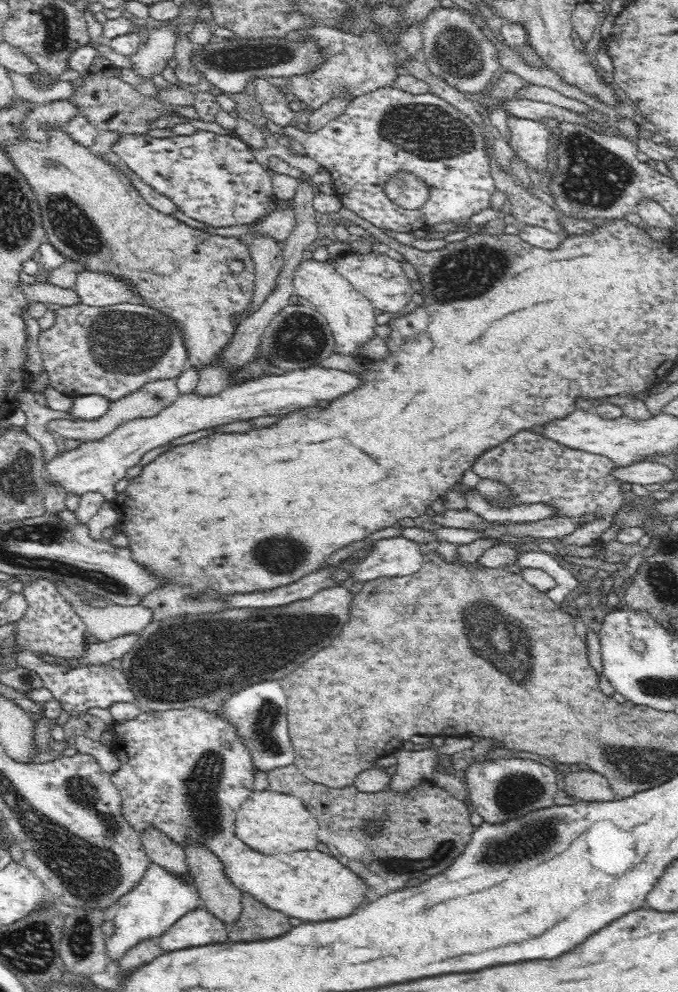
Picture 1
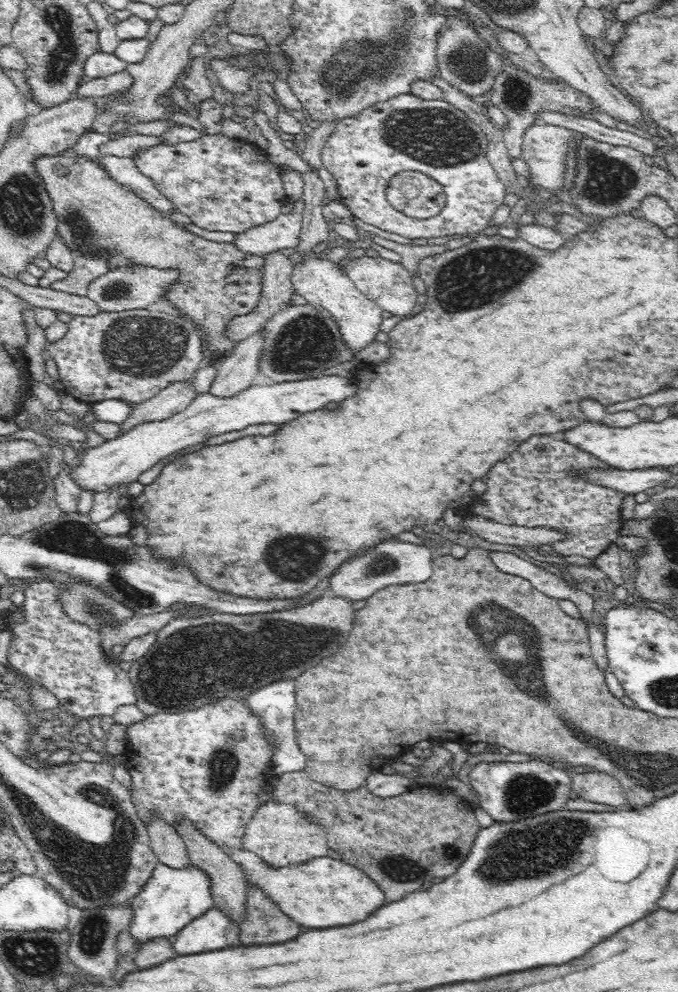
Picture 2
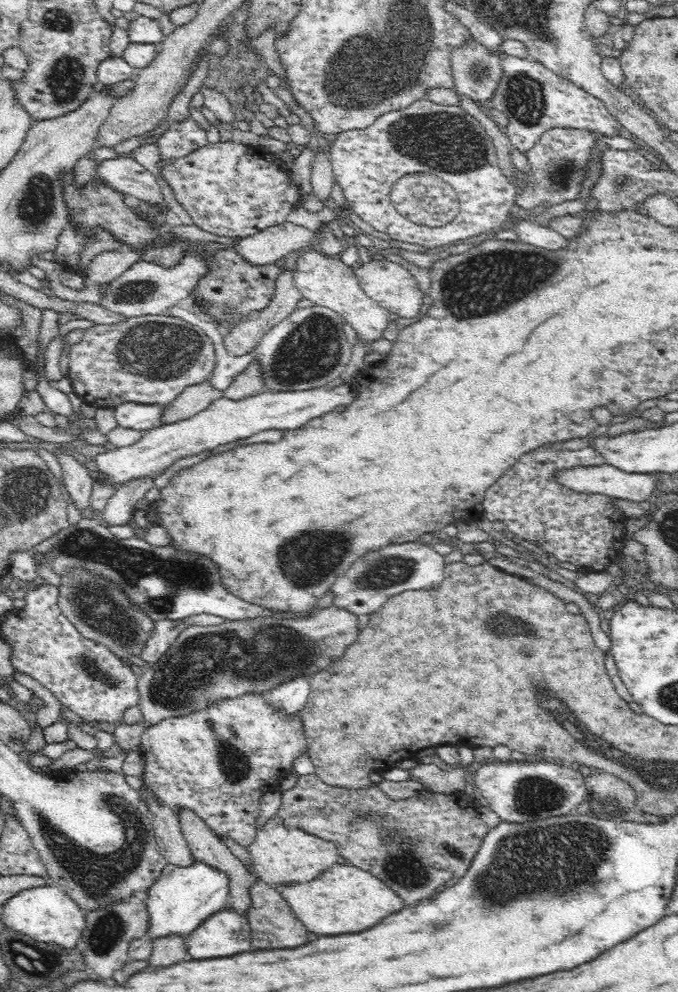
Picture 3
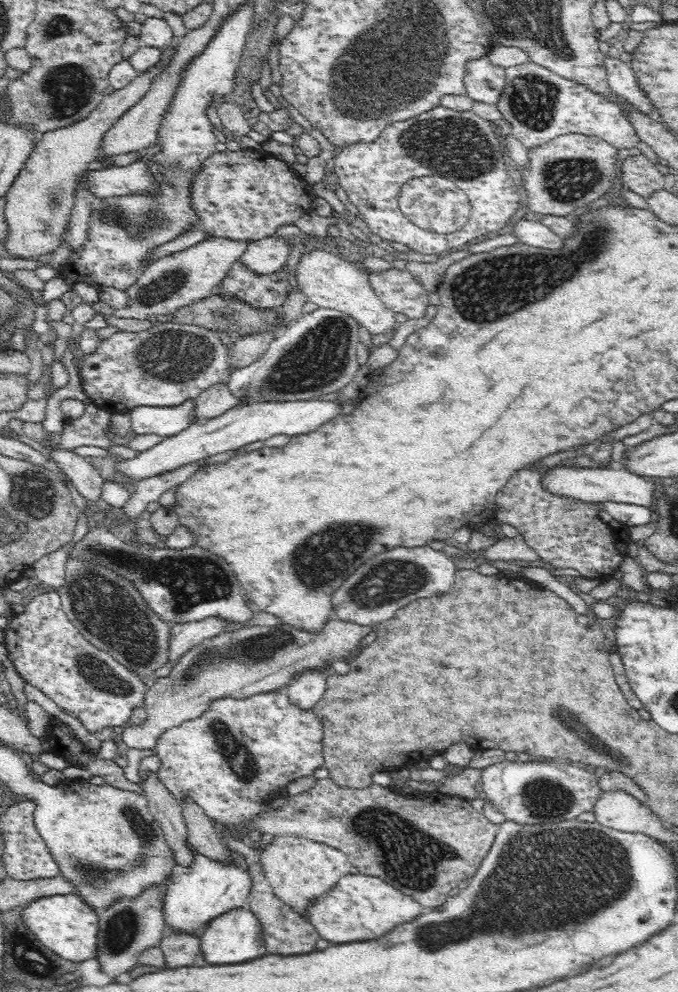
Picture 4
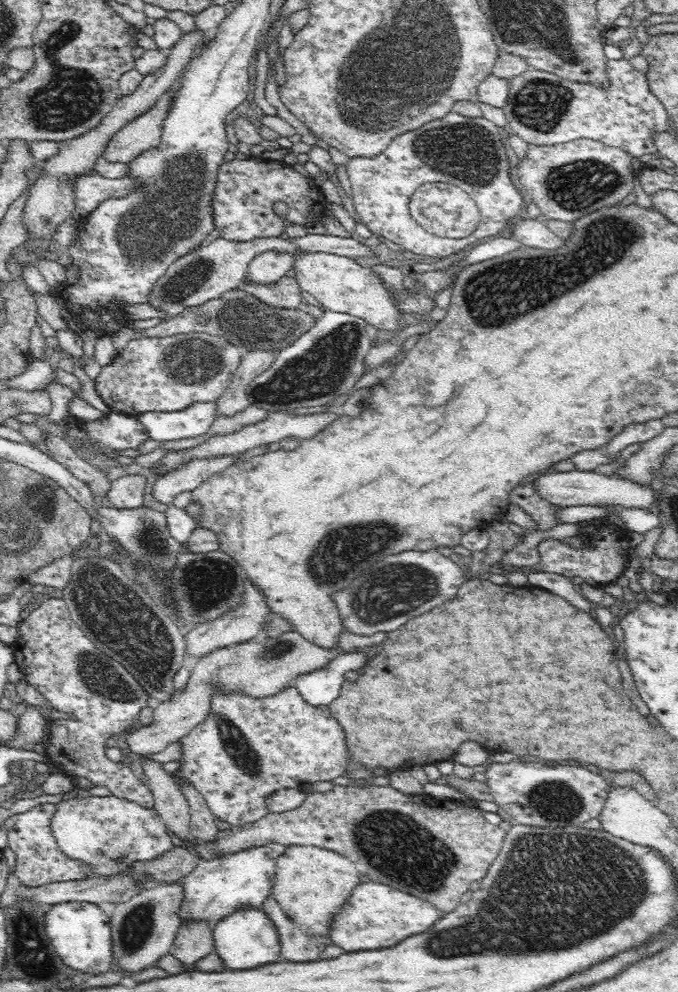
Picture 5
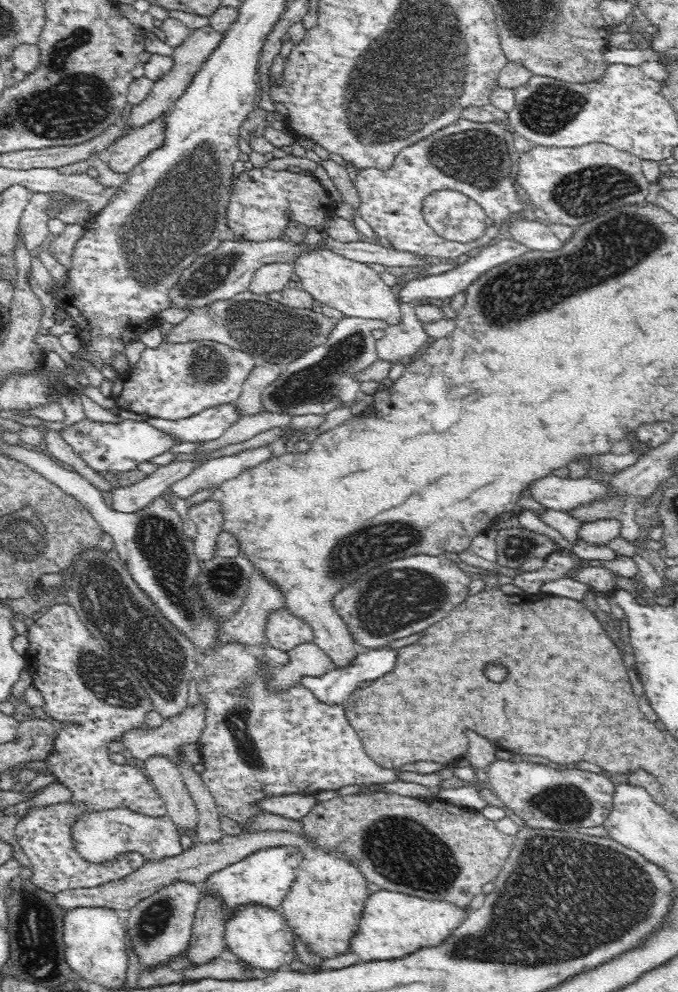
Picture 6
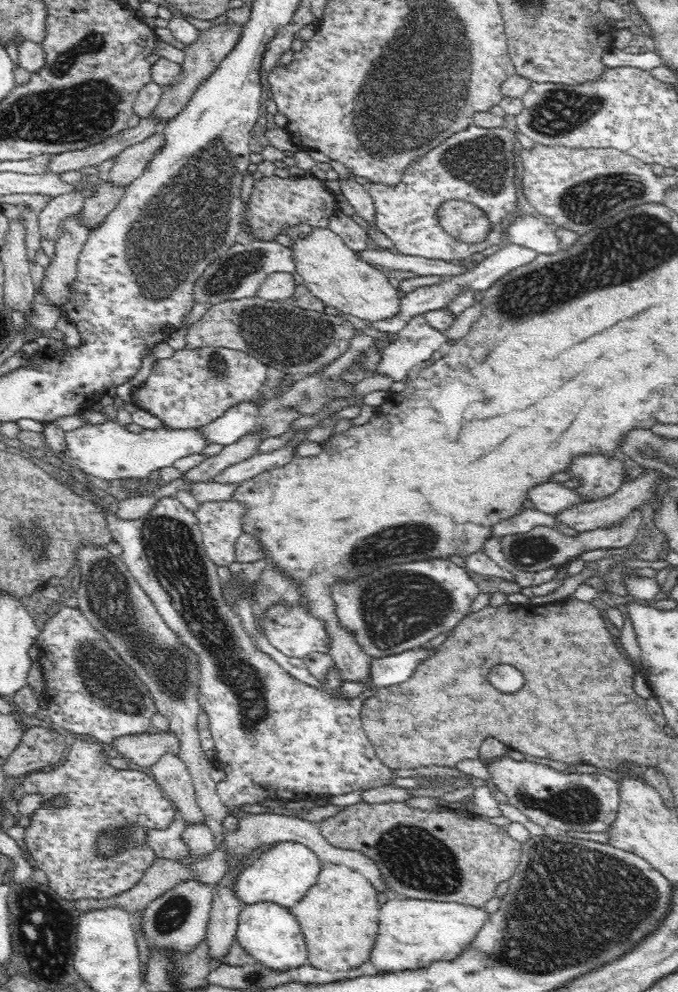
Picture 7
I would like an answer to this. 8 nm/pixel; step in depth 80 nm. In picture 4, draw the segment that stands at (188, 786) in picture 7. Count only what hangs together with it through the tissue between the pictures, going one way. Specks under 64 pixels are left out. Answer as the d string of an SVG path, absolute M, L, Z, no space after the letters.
M151 772L142 783L150 812L158 821L159 828L163 830L162 833L173 850L177 864L190 866L194 850L187 842L188 829L183 806L157 776L158 774Z

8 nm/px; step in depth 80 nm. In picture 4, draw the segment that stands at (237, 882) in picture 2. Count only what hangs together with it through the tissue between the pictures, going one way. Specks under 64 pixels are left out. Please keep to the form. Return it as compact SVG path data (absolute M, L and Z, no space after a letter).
M184 799L181 805L188 829L187 842L191 848L212 860L233 861L233 852L220 838L213 820L207 818L201 805L191 799Z

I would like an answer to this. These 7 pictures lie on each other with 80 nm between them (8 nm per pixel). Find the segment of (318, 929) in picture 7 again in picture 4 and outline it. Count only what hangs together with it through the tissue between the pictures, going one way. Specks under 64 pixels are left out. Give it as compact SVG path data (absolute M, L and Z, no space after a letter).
M277 836L273 838L273 844L271 844L267 850L264 850L259 854L261 860L261 866L266 875L266 880L272 886L274 894L292 909L292 911L298 913L300 917L304 917L309 922L309 908L317 903L318 899L327 897L333 888L339 883L340 879L357 872L355 866L347 859L347 856L332 847L312 842L308 839L296 838L296 837L282 837Z

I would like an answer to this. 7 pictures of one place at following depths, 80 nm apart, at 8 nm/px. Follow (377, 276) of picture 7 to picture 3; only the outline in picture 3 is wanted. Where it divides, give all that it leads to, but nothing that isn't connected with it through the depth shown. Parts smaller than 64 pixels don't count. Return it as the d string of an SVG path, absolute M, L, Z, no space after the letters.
M320 250L319 252L304 251L296 254L293 258L294 284L304 299L312 301L316 306L329 308L345 318L355 343L359 339L371 343L382 338L382 332L392 321L390 312L368 297L365 289L360 286L352 266L346 265L340 258L327 255Z

